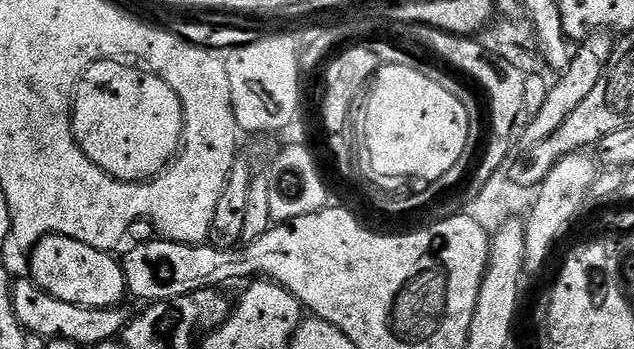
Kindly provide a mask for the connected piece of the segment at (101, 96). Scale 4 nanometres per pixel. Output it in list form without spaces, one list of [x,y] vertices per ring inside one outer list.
[[[115,52],[92,59],[81,73],[86,75],[86,81],[80,93],[74,87],[69,92],[72,101],[69,128],[80,155],[87,157],[97,171],[112,176],[113,182],[121,186],[149,183],[167,167],[177,167],[184,159],[184,142],[188,133],[186,108],[182,106],[179,93],[160,76],[153,63],[135,53]]]

